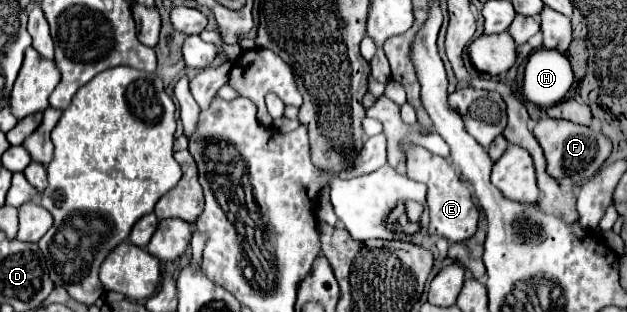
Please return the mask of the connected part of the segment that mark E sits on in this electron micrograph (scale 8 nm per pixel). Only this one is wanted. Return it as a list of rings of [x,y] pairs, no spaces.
[[[413,147],[407,153],[407,177],[427,185],[427,205],[429,205],[429,213],[431,213],[429,233],[431,235],[443,235],[451,243],[467,241],[475,235],[477,221],[479,221],[479,209],[473,201],[471,189],[461,181],[459,173],[455,171],[455,167],[449,159],[435,155],[423,147]]]

